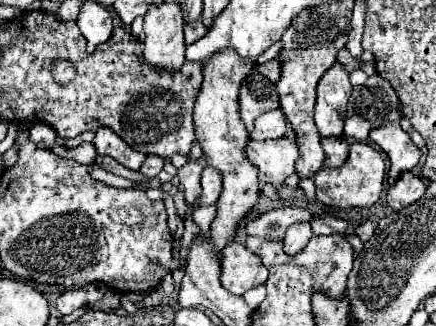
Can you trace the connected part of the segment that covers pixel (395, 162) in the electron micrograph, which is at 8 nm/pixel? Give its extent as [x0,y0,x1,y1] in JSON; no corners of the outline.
[370,121,420,185]

